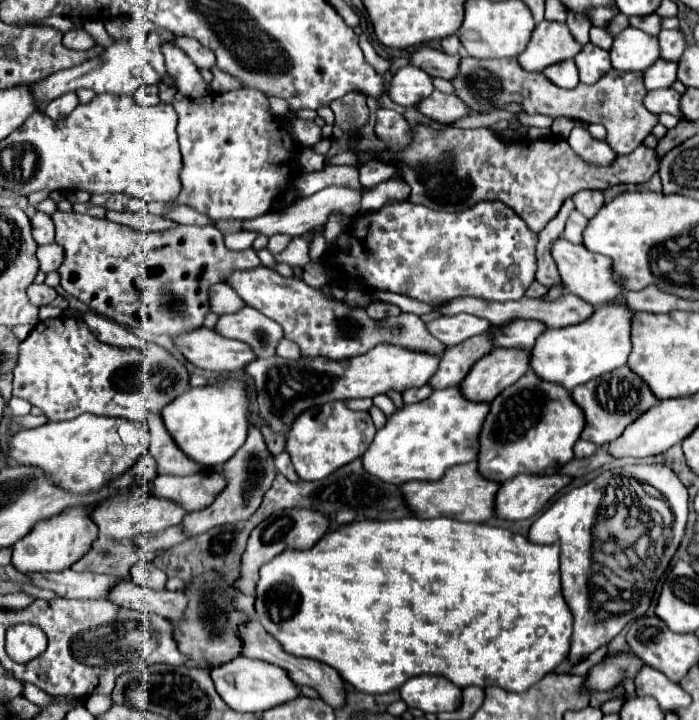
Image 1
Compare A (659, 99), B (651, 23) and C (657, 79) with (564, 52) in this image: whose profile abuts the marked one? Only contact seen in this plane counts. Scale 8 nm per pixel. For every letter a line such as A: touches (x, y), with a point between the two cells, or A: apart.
A: apart
B: apart
C: apart

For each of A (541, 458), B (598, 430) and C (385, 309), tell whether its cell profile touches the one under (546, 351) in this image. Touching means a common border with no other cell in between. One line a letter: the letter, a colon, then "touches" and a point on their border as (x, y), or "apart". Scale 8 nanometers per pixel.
A: touches (548, 382)
B: touches (598, 376)
C: apart

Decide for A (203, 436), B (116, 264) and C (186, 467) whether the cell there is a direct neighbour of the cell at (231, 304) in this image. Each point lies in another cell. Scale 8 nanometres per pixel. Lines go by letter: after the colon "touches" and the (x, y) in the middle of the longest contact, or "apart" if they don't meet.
A: apart
B: touches (209, 293)
C: apart

